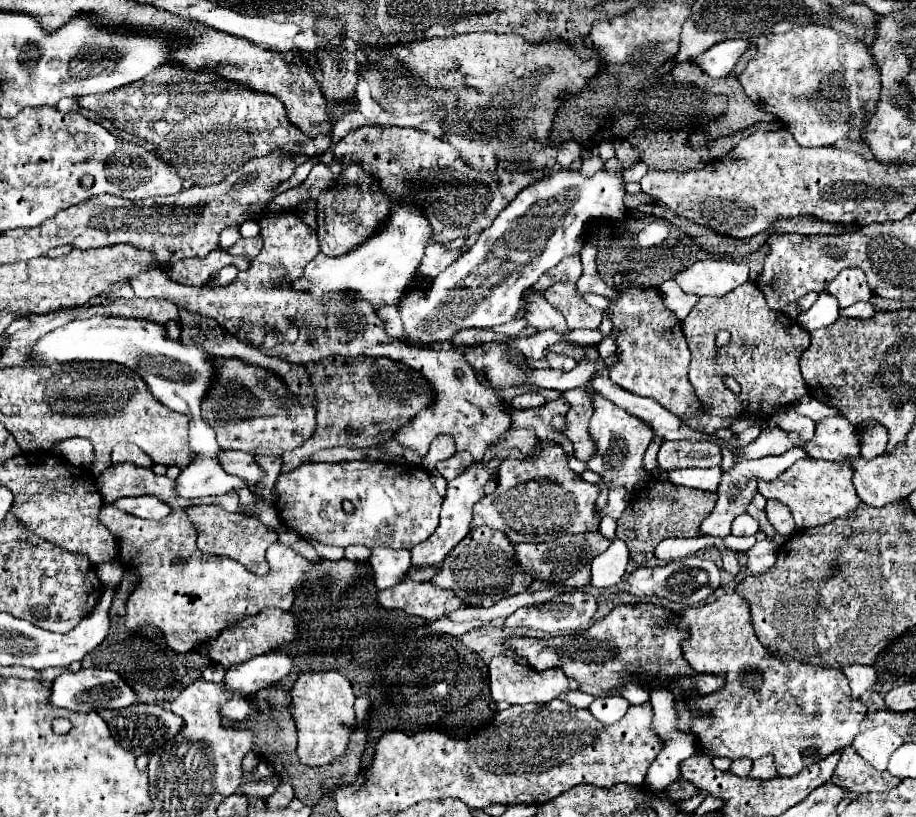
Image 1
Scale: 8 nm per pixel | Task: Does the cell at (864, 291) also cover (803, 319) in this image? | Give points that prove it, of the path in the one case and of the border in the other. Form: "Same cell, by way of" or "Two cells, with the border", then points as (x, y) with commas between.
Two cells, with the border (827, 293), (837, 298), (839, 307), (841, 309)

